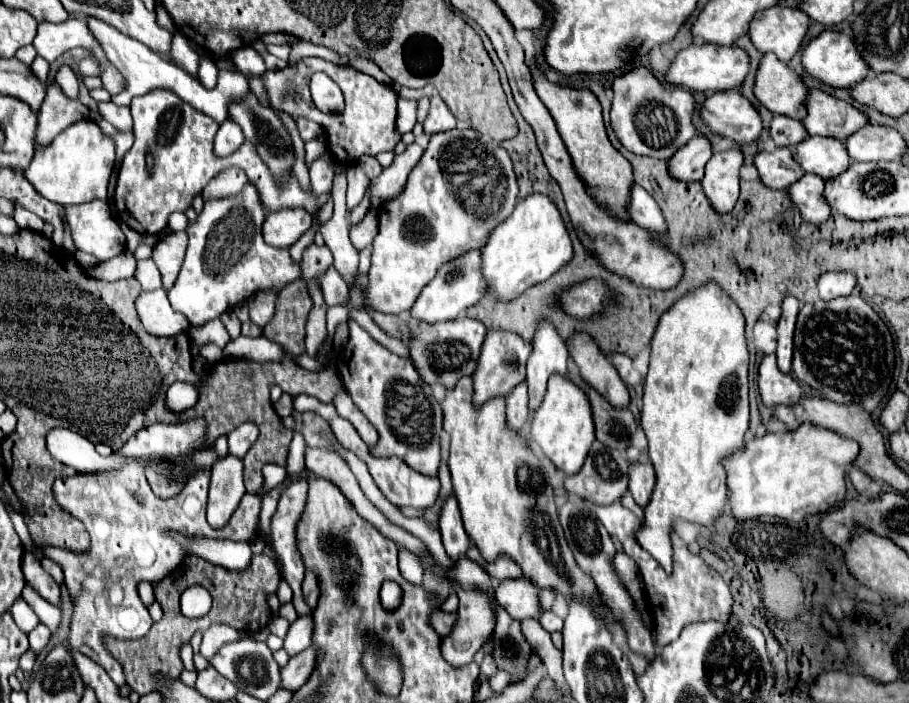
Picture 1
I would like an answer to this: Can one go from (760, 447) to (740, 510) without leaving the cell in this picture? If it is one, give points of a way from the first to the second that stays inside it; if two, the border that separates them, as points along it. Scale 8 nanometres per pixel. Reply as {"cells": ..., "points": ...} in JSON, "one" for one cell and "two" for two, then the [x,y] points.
{"cells":"one","points":[[744,468]]}

